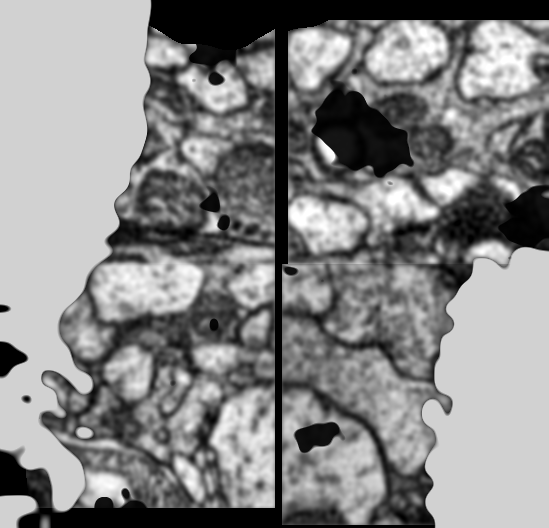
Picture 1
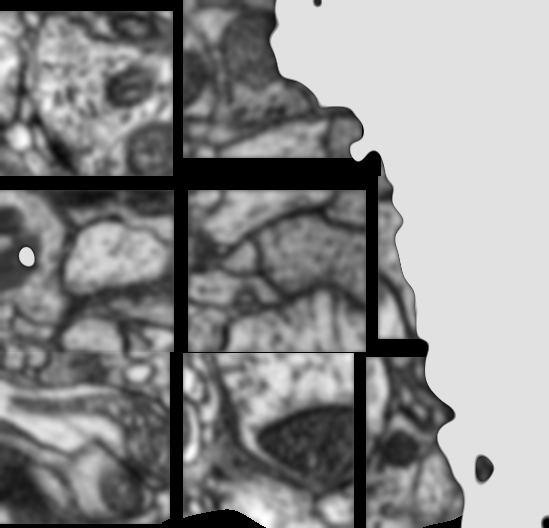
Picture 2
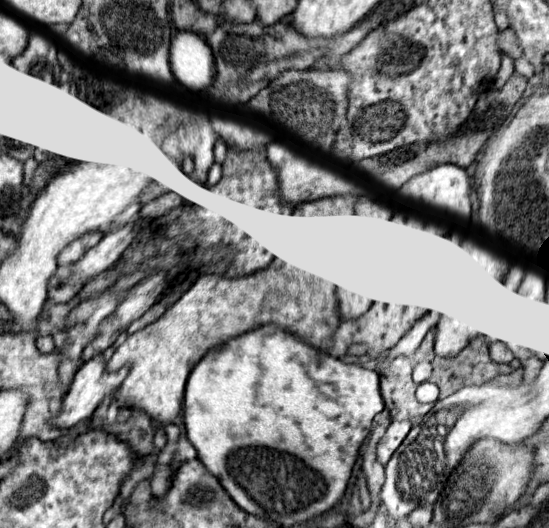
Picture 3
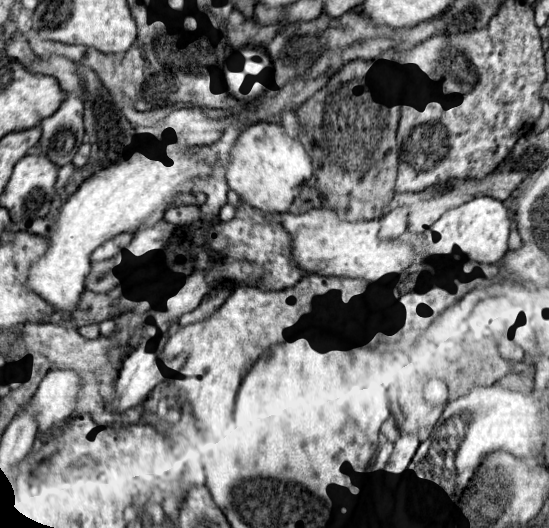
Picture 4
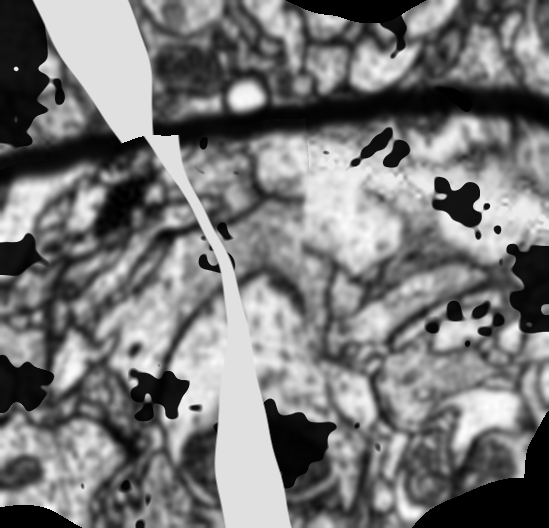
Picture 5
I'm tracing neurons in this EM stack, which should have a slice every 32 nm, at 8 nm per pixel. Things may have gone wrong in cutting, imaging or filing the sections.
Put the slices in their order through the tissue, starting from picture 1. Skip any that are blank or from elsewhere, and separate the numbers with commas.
1, 2, 3, 4, 5

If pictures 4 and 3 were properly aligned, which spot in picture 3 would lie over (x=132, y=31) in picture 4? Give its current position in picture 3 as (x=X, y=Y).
(x=77, y=0)

